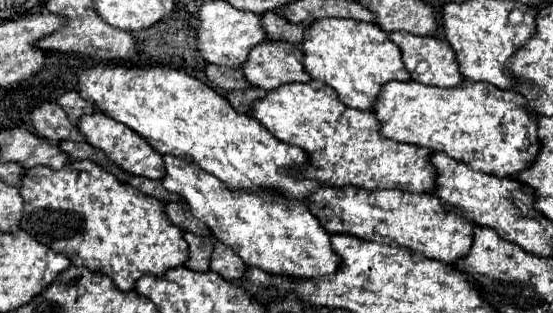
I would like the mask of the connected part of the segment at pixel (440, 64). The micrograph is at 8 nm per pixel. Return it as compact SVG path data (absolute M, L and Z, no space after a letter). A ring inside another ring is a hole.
M404 31L390 33L390 39L400 47L402 61L404 61L408 73L412 75L412 79L416 79L418 83L438 85L438 87L458 87L464 81L464 77L460 73L460 65L456 61L456 53L446 43L446 39L420 37L420 35L412 35L412 33L404 33Z

